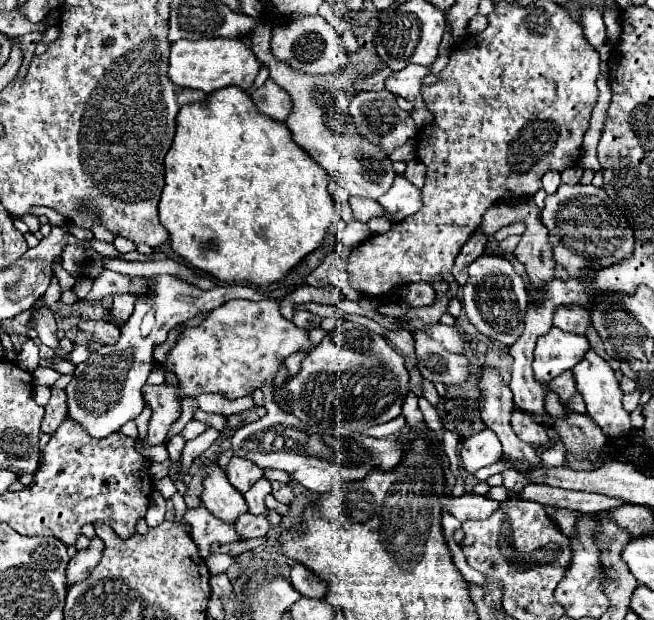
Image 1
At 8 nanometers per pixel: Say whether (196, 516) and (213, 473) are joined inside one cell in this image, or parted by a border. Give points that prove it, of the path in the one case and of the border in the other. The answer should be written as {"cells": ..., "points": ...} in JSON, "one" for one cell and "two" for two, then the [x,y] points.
{"cells":"two","points":[[202,504],[217,519],[220,519],[225,523],[235,525]]}

